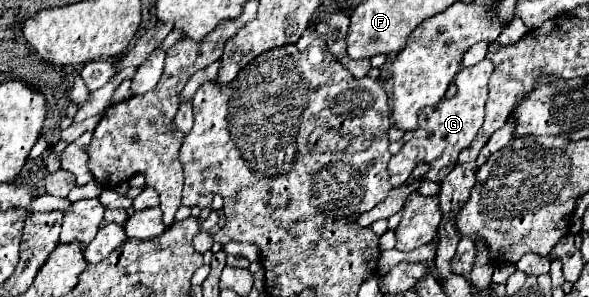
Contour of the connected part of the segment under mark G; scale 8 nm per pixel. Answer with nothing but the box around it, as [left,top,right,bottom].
[388,58,494,186]

